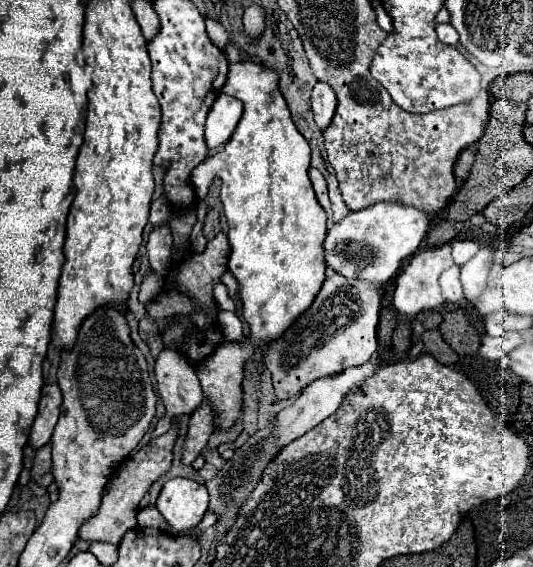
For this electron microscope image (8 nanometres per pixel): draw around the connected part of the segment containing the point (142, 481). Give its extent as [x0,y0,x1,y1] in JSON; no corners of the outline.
[80,422,180,544]

